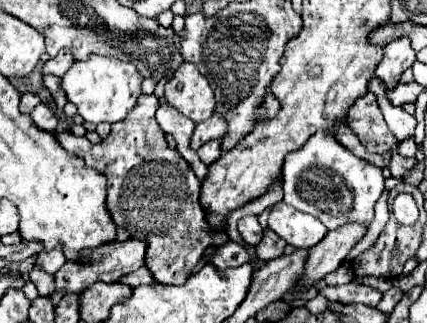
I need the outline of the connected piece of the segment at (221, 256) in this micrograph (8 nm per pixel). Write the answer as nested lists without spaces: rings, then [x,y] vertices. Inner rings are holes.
[[[228,242],[222,248],[218,246],[218,252],[212,258],[208,258],[208,262],[214,262],[214,266],[218,266],[220,270],[222,268],[242,266],[242,262],[254,262],[254,270],[258,270],[258,262],[252,260],[248,256],[248,252],[244,250],[244,246],[242,244],[236,244],[236,242]]]

